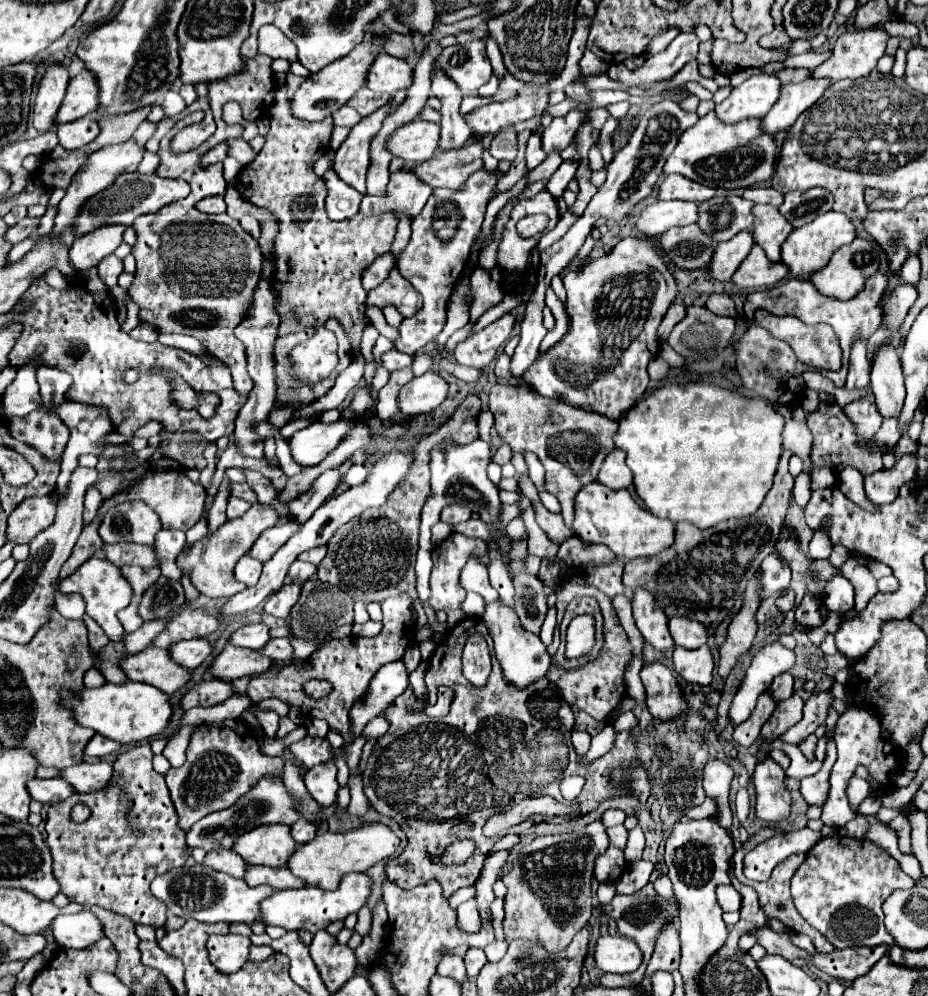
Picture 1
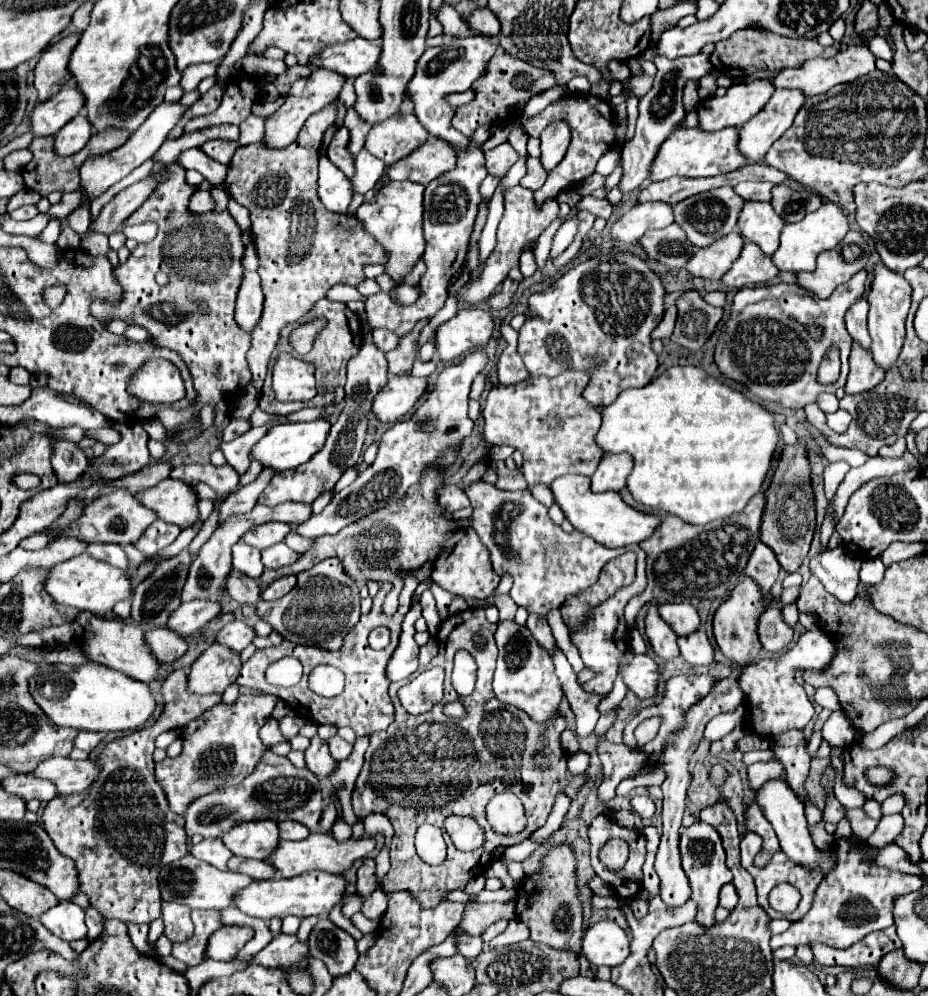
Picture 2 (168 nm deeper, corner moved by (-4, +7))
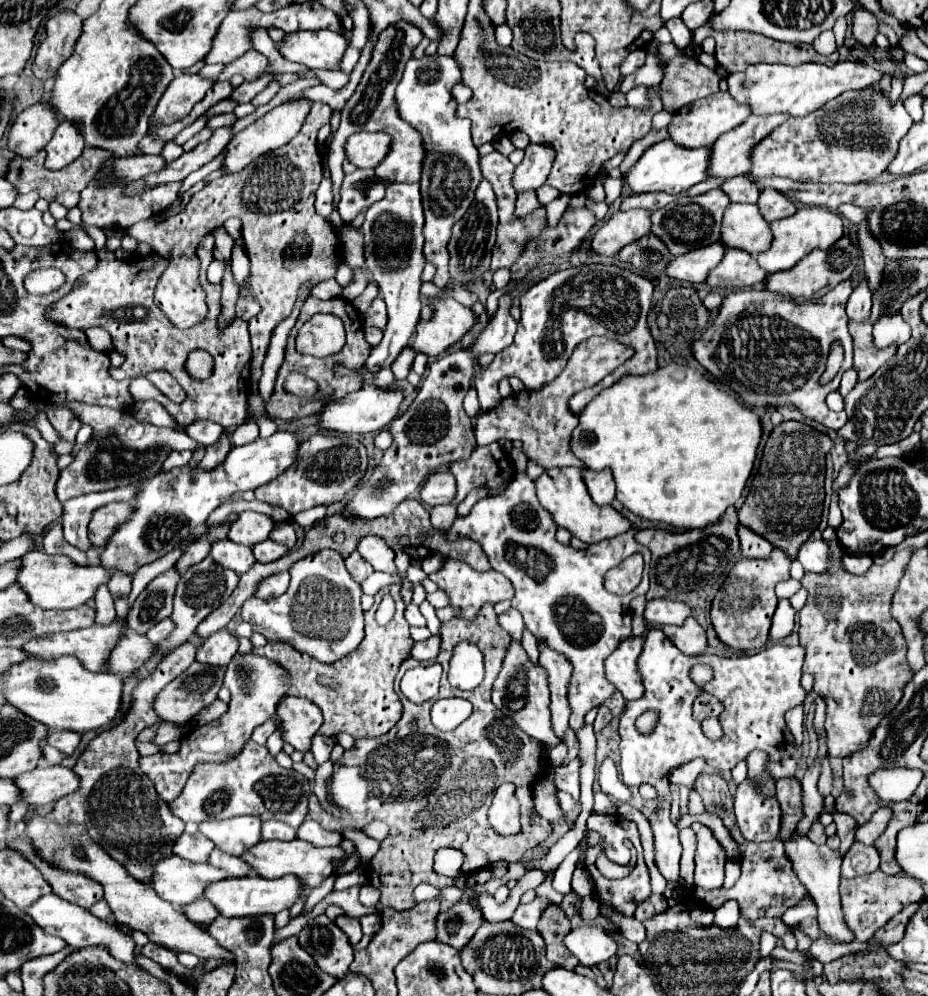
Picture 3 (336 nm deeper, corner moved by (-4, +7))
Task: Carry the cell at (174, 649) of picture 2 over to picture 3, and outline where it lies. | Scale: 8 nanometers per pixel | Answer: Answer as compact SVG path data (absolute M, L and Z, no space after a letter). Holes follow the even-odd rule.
M127 633L111 651L111 673L129 675L139 669L153 653L155 645L145 635Z

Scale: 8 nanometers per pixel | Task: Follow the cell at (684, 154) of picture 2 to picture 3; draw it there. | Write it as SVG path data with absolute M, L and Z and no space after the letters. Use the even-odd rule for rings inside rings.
M671 139L659 141L651 145L641 159L627 171L625 183L631 187L633 193L649 193L649 191L663 191L663 193L681 193L693 187L699 181L707 179L709 167L709 151L701 149L683 149L675 145Z

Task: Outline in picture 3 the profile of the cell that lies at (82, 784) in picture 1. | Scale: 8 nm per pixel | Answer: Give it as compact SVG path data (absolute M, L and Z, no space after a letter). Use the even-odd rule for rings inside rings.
M37 767L13 779L23 793L27 807L41 807L73 793L79 787L79 777L67 767Z

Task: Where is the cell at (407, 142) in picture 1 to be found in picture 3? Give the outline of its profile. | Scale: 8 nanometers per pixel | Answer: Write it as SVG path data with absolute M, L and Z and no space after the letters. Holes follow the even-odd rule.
M355 133L345 141L345 155L357 169L371 169L381 163L391 145L385 133Z

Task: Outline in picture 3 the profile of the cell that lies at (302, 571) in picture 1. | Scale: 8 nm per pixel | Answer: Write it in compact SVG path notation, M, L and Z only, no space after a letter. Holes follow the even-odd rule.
M267 539L267 541L263 541L263 543L259 543L259 545L253 547L253 555L255 555L255 559L259 563L275 561L275 559L283 557L285 553L287 553L287 547L285 545L279 545L279 543L271 541L271 539Z

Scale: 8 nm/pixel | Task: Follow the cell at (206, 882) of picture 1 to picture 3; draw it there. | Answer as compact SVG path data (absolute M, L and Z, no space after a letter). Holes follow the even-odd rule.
M165 857L157 861L151 885L155 893L173 905L187 905L203 897L205 887L211 881L225 879L223 869L215 869L209 863L191 863L181 857Z

